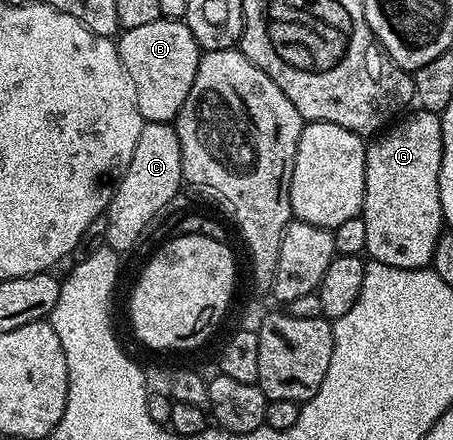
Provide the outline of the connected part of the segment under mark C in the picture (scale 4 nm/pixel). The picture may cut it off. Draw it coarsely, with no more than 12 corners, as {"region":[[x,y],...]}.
{"region":[[148,122],[104,214],[125,255],[183,186],[176,128]]}

